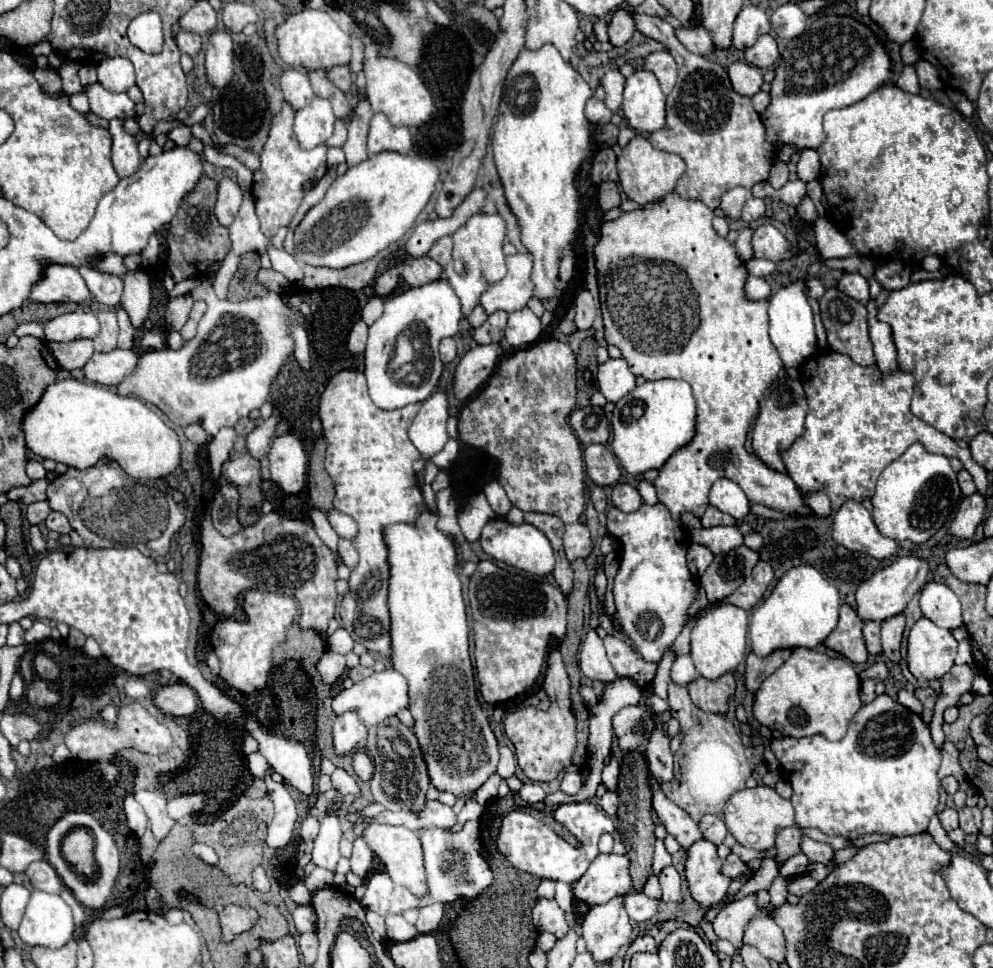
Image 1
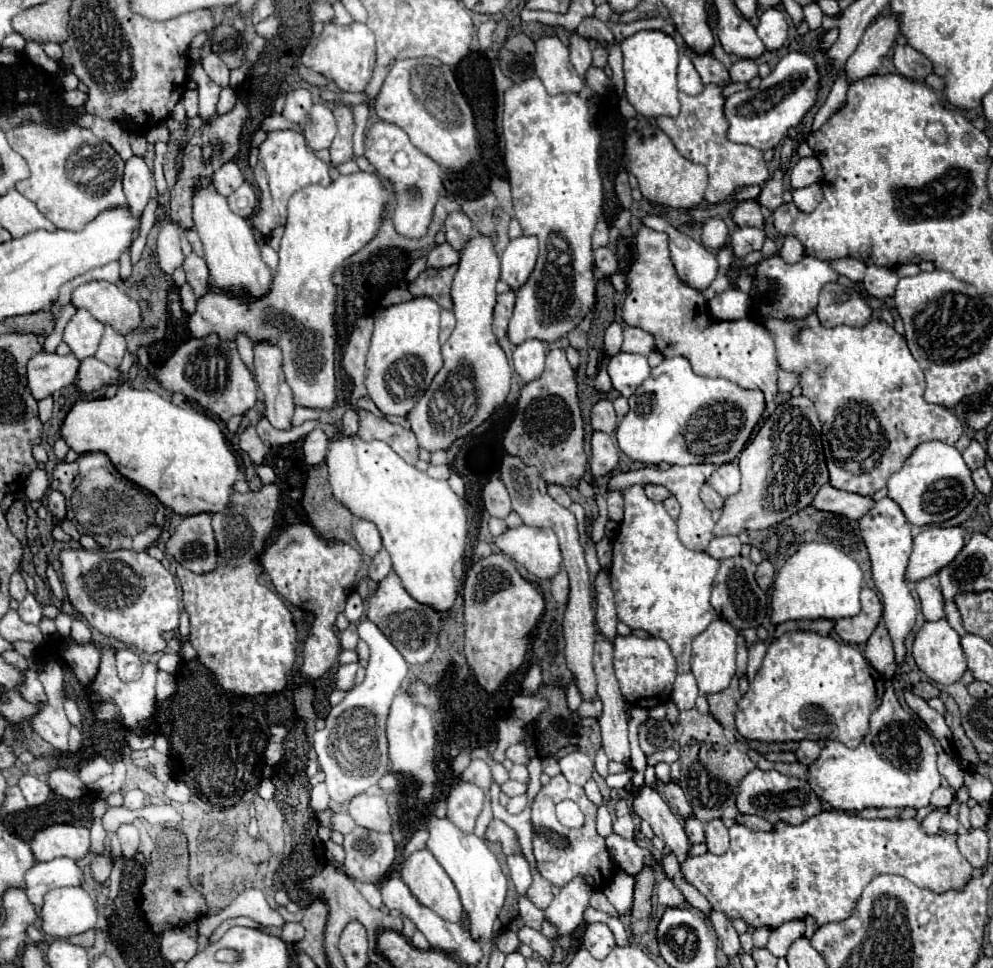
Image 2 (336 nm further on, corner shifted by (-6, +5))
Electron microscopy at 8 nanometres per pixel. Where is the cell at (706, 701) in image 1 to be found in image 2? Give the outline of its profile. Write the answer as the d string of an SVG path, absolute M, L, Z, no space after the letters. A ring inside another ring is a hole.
M732 678L730 686L722 692L716 694L708 694L708 706L710 706L710 714L720 722L726 724L724 728L734 728L734 714L738 708L738 700L740 700L740 692L738 692L738 678Z

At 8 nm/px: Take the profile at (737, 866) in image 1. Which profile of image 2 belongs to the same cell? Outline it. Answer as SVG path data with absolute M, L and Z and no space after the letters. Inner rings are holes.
M842 810L822 812L800 826L776 824L774 832L754 832L742 824L730 828L730 848L722 856L704 854L688 858L682 864L684 878L700 890L714 910L724 912L730 920L744 918L752 926L778 928L786 920L796 920L804 916L814 916L816 924L840 922L850 916L856 900L860 898L864 886L878 874L900 874L920 888L930 888L934 892L946 892L950 888L962 888L972 876L970 862L960 854L956 846L956 834L926 836L920 830L920 822L910 820L862 820L848 816Z

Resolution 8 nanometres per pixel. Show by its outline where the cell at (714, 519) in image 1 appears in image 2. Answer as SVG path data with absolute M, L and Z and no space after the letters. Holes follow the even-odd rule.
M704 484L702 492L700 492L700 498L702 498L702 502L706 504L708 510L718 510L718 508L724 506L724 498L716 490L712 490L710 484Z

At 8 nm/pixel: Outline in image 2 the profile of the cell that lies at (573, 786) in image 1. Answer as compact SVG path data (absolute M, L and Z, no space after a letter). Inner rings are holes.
M574 752L574 754L568 754L568 756L564 756L560 760L560 770L562 770L562 774L566 776L568 782L584 786L592 776L594 762L592 762L592 758L588 754Z

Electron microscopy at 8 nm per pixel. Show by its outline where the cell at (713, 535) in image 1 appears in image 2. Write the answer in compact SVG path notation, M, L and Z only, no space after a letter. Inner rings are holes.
M720 536L720 538L714 538L708 544L706 554L710 554L716 560L724 560L724 558L738 556L740 554L740 546L742 546L742 542L738 540L738 536Z

